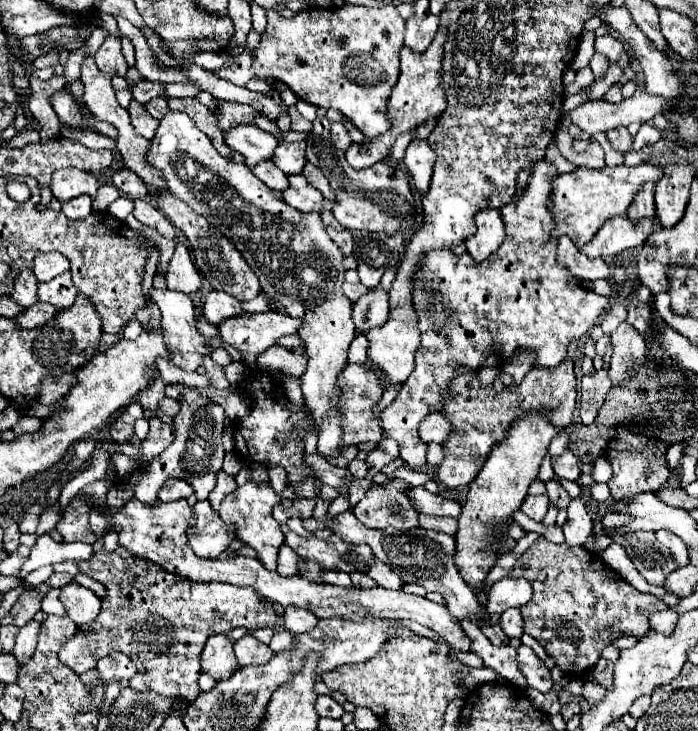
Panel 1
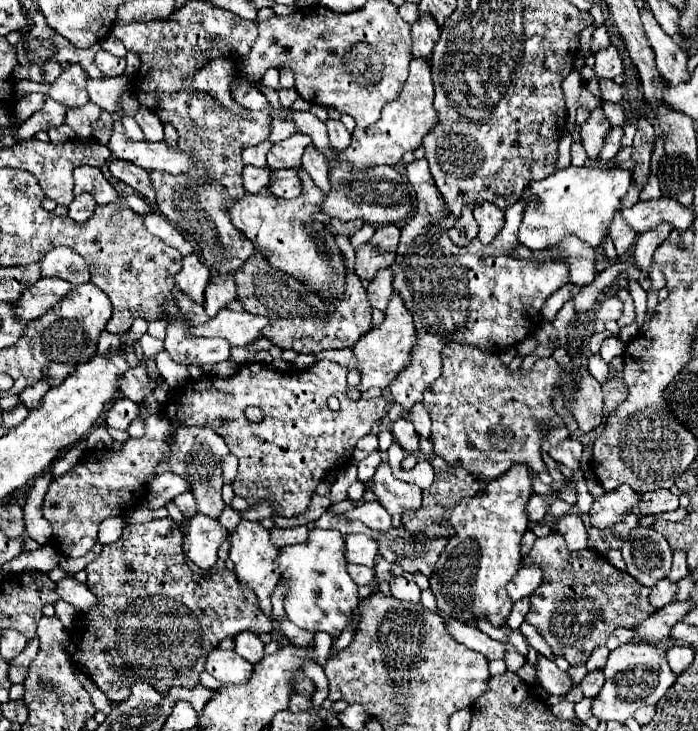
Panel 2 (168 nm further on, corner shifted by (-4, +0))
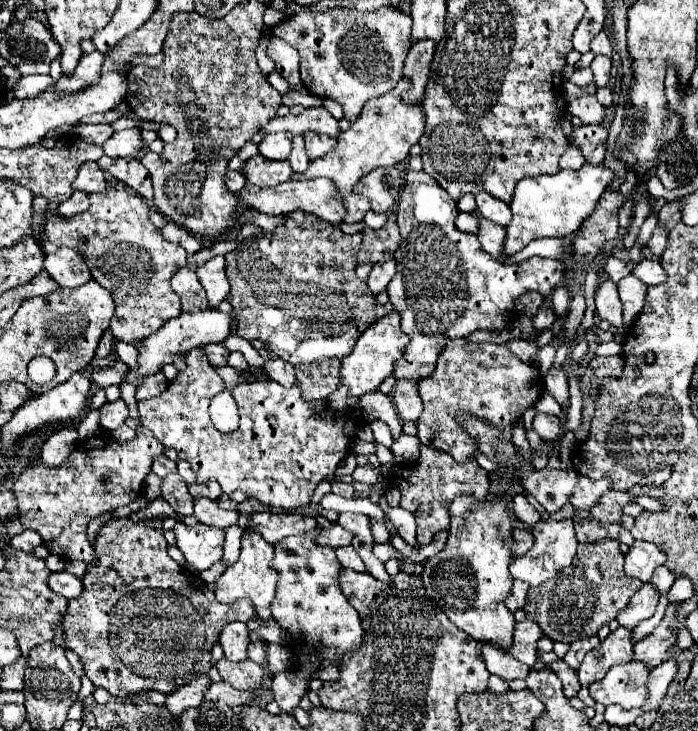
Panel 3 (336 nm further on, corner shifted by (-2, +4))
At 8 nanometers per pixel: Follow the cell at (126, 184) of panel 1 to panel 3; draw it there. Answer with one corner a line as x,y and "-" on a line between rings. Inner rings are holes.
103,156
97,160
101,170
107,170
117,180
131,186
137,194
141,194
145,200
153,200
153,186
151,178
147,174
147,168
137,158
109,158

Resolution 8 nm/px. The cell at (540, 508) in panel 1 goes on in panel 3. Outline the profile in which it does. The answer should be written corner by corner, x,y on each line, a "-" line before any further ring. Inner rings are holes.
515,494
513,496
513,512
527,526
535,526
541,520
539,512
529,504
529,500
527,500
525,494

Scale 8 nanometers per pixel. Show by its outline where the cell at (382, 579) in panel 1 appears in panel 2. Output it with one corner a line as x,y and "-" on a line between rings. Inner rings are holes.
349,534
349,538
345,536
345,558
351,564
363,564
373,568
377,550
377,542
373,542
373,538
365,534

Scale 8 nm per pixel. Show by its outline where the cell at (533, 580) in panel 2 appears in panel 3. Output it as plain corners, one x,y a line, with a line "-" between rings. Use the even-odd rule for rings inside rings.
545,520
545,522
537,522
533,526
533,538
535,538
535,546
525,554
525,556
517,556
513,558
509,570
511,576
517,580
527,582
529,586
539,586
545,580
553,578
561,568
571,566
575,552
577,552
577,538
575,538
575,530
573,530
573,520

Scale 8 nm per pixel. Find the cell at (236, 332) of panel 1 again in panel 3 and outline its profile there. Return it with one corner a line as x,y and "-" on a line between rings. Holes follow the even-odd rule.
209,308
205,312
195,312
195,314
179,314
177,318
169,320
163,328
159,328
155,334
151,334
149,338
145,338
139,346
139,370
129,370
129,374
125,376
125,382
133,382
139,376
149,376
155,374
157,368
169,364
173,360
175,354
187,354
191,348
203,346
207,342
225,342
229,334
233,334
231,328
233,322
233,314
225,314
217,308

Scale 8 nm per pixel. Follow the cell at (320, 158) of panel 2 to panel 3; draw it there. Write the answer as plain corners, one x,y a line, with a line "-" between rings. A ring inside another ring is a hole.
307,132
305,134
305,150
307,150
309,160
321,158
323,154
331,152
335,148
335,142
337,142
335,138
321,136
321,134
315,134
315,132

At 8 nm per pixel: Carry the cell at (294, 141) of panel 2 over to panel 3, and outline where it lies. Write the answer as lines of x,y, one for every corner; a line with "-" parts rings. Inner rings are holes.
275,132
275,134
267,134
257,146
259,146
259,154
269,158
269,160
287,160
289,152
291,152
291,134
289,132

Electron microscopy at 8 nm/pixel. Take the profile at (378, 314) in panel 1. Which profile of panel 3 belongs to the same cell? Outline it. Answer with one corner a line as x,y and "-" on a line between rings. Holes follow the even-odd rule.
395,260
383,262
383,264
375,264
369,278
367,278
367,286
371,290
371,294
379,294
387,288
387,284
391,282
391,278
395,276

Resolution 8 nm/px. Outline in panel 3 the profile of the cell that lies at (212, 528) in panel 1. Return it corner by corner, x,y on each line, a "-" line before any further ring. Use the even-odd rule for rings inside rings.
179,522
175,526
177,548
183,552
185,560
191,564
195,572
203,572
211,568
223,556
223,540
225,532
215,526
187,526

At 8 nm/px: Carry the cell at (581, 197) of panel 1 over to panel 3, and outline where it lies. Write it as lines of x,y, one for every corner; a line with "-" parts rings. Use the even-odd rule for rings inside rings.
583,164
579,170
559,170
553,176
523,178
513,194
513,202
511,202
513,220
507,226
503,252
511,256
537,238
575,236
581,230
583,222
595,210
595,204
599,202
605,188
613,182
613,178
615,178
613,170
591,164

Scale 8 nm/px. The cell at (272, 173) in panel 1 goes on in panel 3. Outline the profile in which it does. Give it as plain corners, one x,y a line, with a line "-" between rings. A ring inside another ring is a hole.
229,170
225,178
227,178
227,188
229,188
231,192
243,190
243,186
245,186
245,182
247,182
247,178
245,178
239,170

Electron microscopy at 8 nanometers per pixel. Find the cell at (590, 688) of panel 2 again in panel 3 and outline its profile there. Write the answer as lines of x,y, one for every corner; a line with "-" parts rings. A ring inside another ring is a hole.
623,626
613,630
581,662
581,666
577,670
581,686
589,686
589,684
601,680
607,674
607,670
615,664
631,662
633,660
633,646
635,646
633,630
623,630

